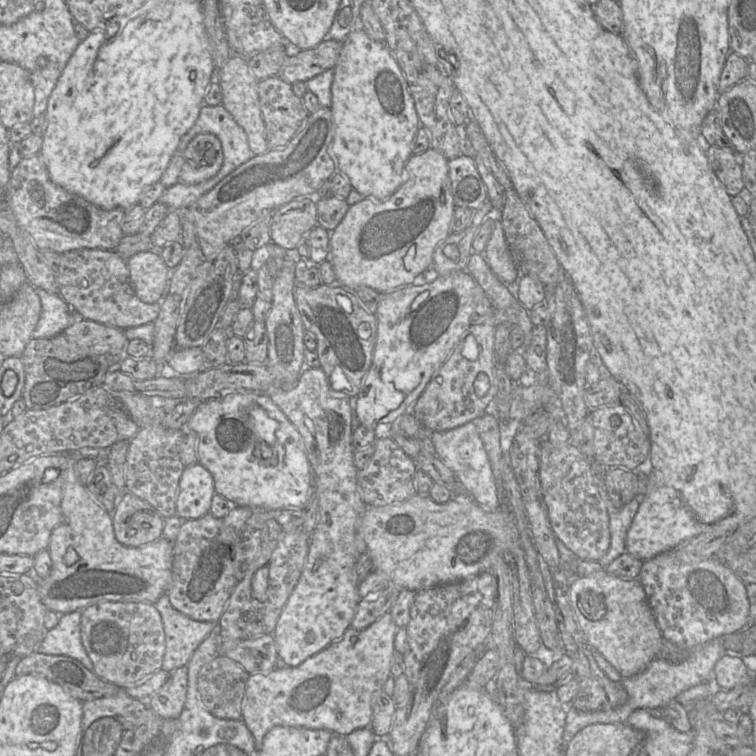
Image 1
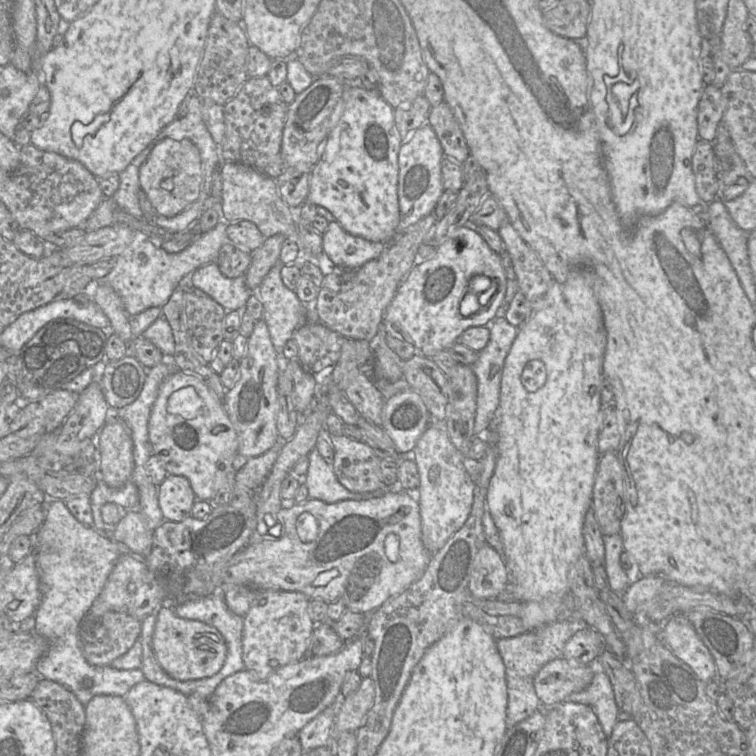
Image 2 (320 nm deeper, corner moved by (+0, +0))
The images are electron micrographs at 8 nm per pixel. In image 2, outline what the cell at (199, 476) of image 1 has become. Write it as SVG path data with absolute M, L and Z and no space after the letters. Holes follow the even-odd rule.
M168 475L158 486L158 502L165 520L180 522L191 516L197 497L187 477Z

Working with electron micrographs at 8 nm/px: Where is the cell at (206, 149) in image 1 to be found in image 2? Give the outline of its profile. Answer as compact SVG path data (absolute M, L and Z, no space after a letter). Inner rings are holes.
M164 138L155 142L139 169L139 181L157 214L173 217L198 199L203 178L201 157L189 139Z

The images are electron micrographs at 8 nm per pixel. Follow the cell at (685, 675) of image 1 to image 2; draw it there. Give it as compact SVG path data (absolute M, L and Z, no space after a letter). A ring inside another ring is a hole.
M597 661L589 664L594 670L594 676L589 686L572 693L566 701L589 706L598 718L598 721L607 739L611 736L617 722L619 708L615 701L612 684L606 673L598 666Z

